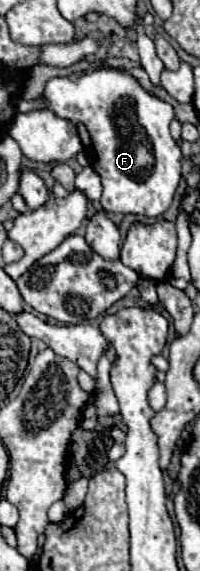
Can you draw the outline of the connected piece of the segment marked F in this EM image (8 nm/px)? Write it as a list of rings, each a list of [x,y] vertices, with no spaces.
[[[95,69],[77,77],[75,81],[67,77],[51,79],[43,93],[49,99],[47,109],[55,111],[63,119],[71,119],[77,125],[85,153],[91,157],[91,165],[101,175],[103,197],[101,205],[113,213],[137,213],[147,217],[161,217],[175,195],[181,179],[181,147],[169,135],[169,123],[175,111],[169,103],[147,93],[135,77],[123,73],[121,69]]]

